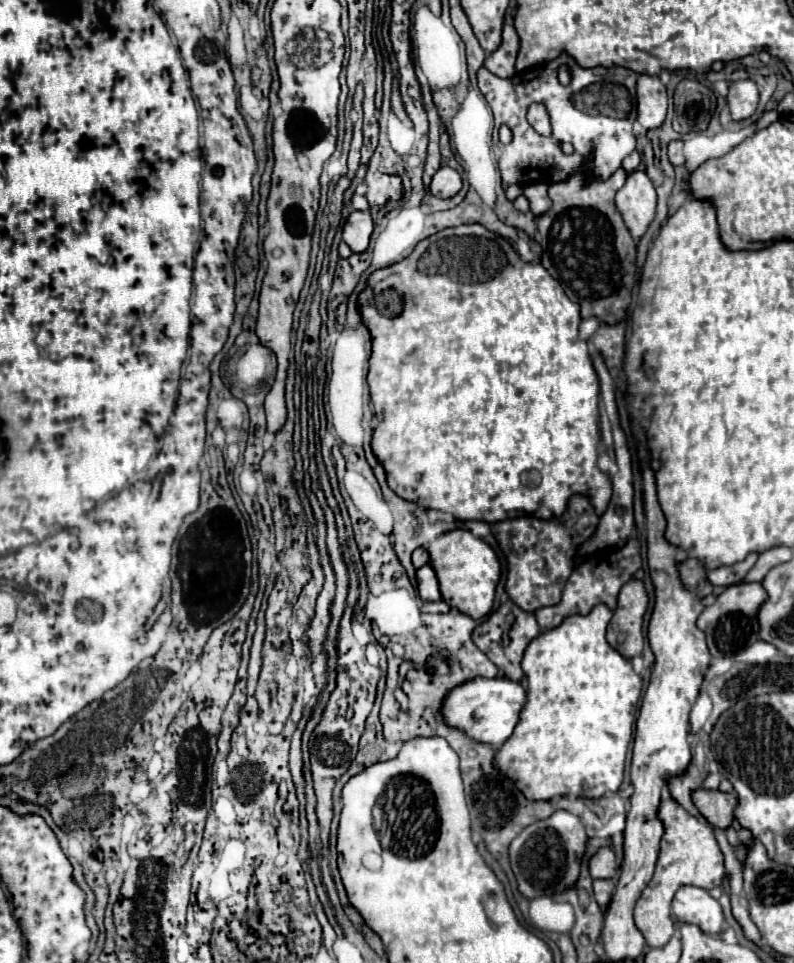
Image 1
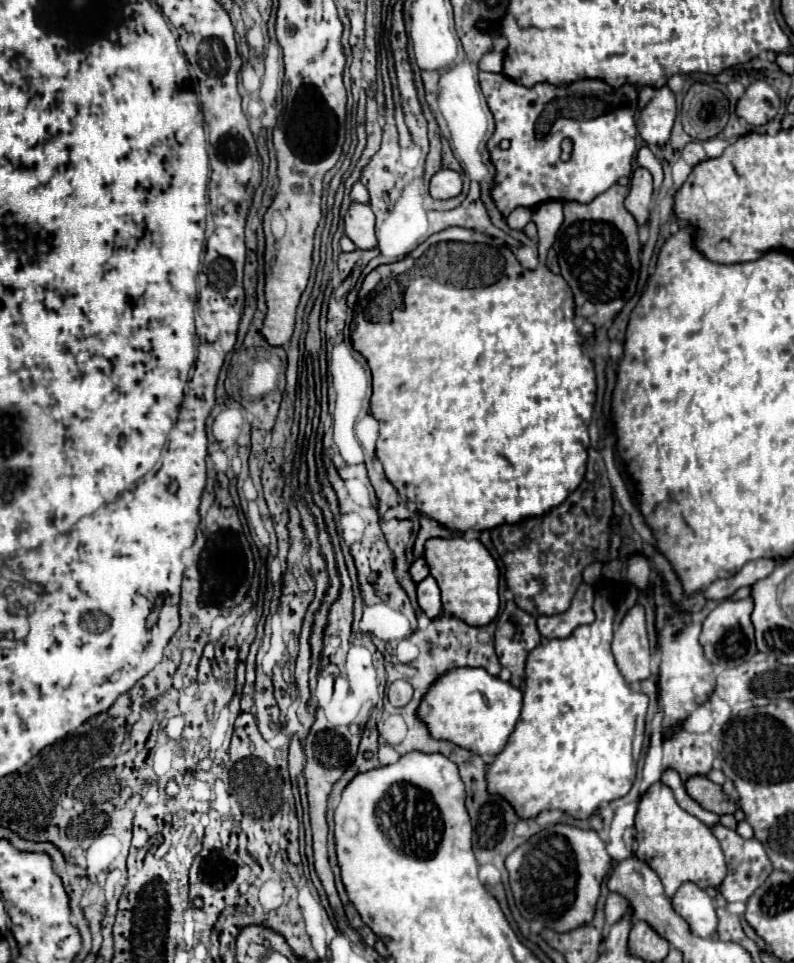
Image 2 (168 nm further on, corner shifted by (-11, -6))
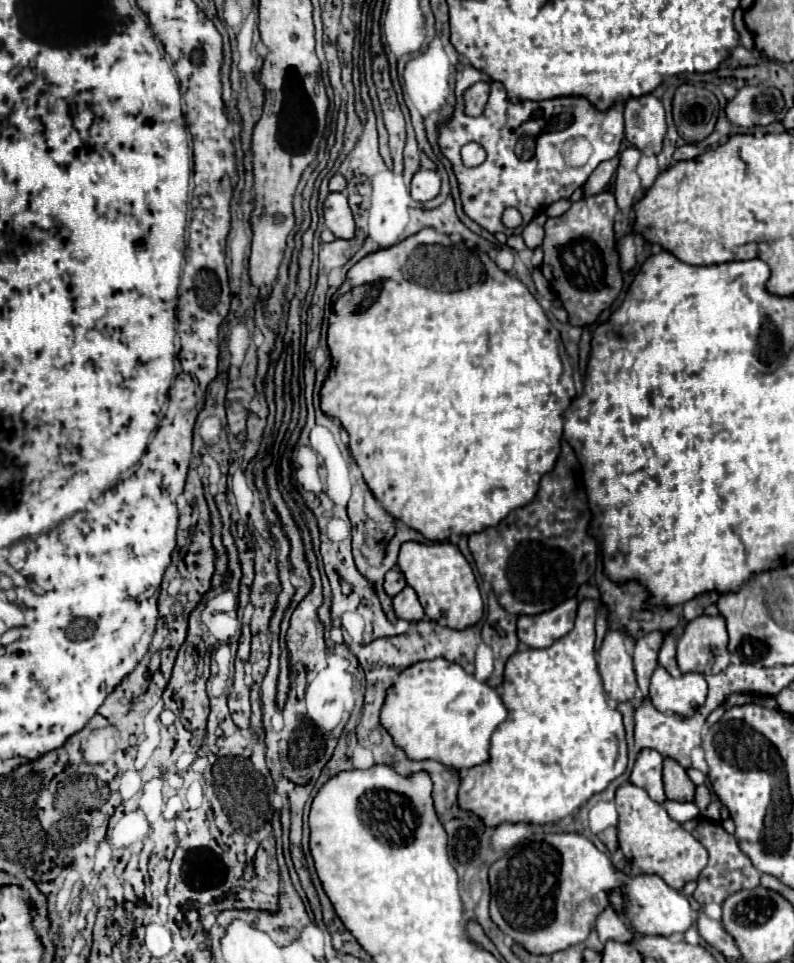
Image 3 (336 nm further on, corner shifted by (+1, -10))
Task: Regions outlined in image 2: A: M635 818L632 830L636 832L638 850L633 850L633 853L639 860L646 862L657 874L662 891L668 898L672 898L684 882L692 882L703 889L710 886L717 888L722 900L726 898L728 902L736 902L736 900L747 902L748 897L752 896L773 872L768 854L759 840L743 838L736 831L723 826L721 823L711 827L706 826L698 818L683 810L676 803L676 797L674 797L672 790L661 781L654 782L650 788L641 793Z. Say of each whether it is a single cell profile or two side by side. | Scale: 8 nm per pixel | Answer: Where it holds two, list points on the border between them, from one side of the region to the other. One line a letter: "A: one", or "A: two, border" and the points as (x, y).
A: two, border (711, 827), (710, 831), (721, 847), (726, 866), (725, 876), (717, 885), (717, 888)

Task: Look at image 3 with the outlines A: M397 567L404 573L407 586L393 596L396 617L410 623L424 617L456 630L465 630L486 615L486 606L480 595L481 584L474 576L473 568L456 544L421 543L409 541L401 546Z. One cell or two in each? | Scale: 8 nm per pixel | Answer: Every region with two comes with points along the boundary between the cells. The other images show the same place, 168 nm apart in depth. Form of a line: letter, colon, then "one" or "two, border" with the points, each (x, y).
A: two, border (407, 585), (415, 592), (425, 616)

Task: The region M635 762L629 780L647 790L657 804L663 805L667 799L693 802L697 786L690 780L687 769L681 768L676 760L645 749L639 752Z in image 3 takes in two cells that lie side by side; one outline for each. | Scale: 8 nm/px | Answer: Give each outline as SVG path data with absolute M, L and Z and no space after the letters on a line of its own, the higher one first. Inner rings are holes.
M643 750L638 754L629 780L635 786L648 791L648 796L657 804L663 805L667 798L663 784L664 759L656 750Z
M665 757L662 771L663 784L668 800L674 802L693 802L696 787L690 780L687 769L681 768L676 760Z

